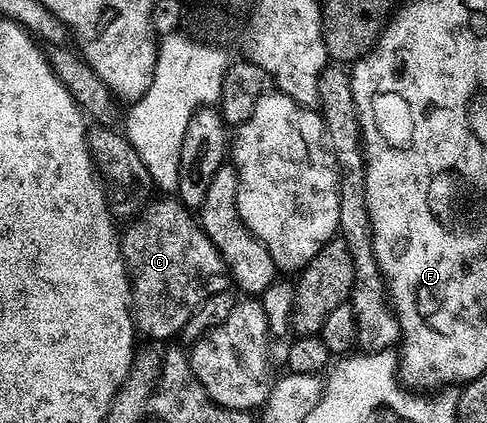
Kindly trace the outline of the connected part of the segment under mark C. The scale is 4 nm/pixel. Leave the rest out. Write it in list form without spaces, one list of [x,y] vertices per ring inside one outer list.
[[[162,199],[166,201],[155,200],[153,204],[149,206],[135,220],[133,223],[127,224],[127,229],[121,234],[120,240],[122,243],[122,257],[126,261],[125,272],[128,274],[130,279],[130,287],[132,290],[132,312],[134,314],[134,325],[146,337],[151,337],[154,341],[162,341],[165,337],[175,337],[177,338],[181,334],[184,323],[188,323],[188,319],[192,319],[192,315],[196,311],[196,307],[200,307],[200,303],[204,303],[204,299],[208,299],[212,295],[217,293],[227,292],[231,288],[232,278],[230,276],[229,269],[226,268],[224,259],[220,255],[220,251],[216,251],[216,247],[212,243],[212,239],[208,239],[208,235],[199,227],[194,220],[190,219],[192,217],[191,212],[182,204],[181,201],[177,199]]]

